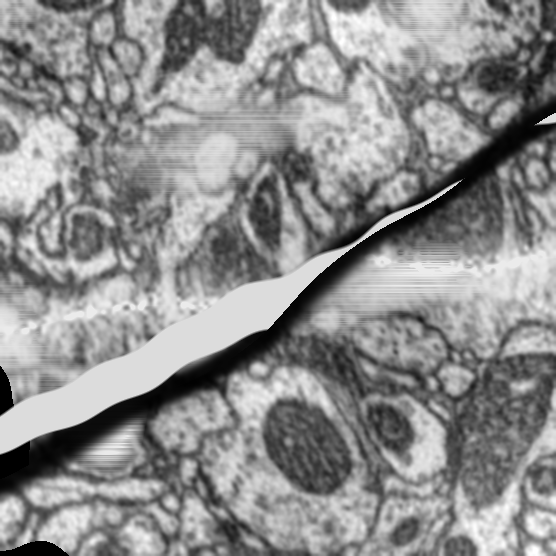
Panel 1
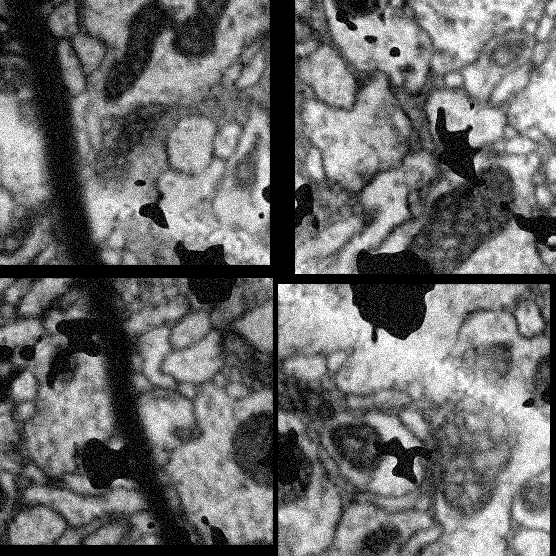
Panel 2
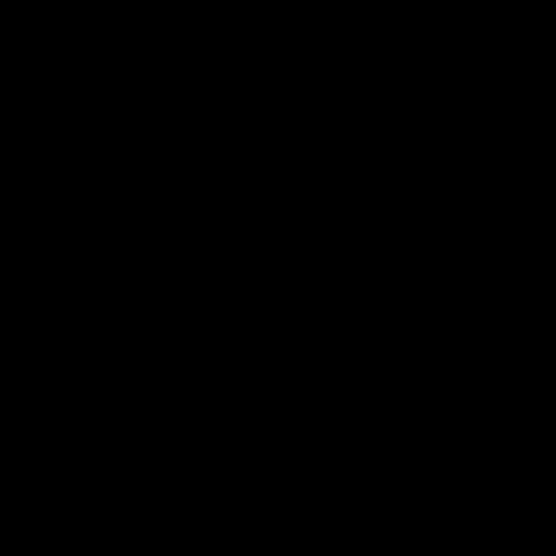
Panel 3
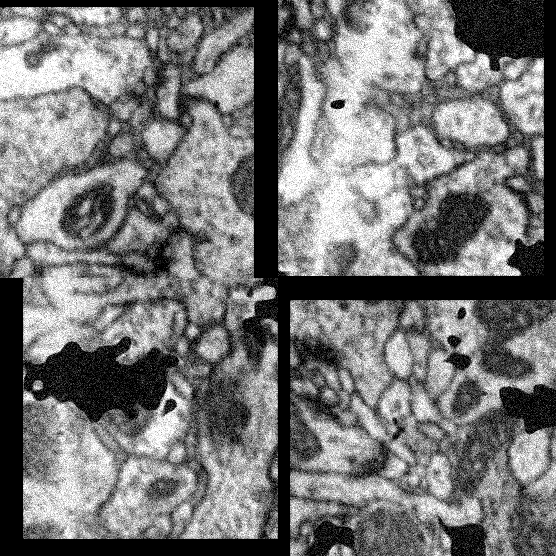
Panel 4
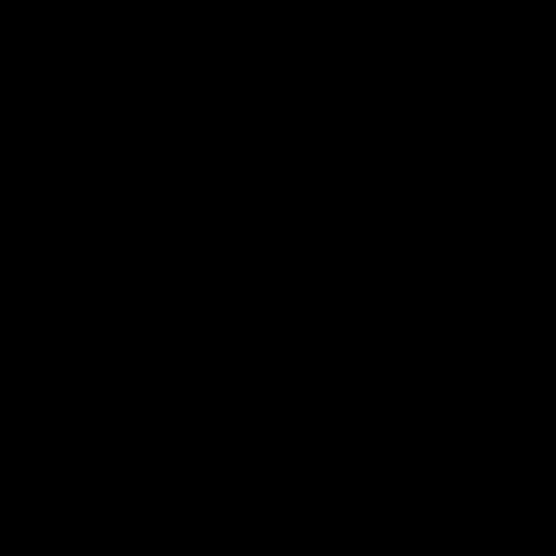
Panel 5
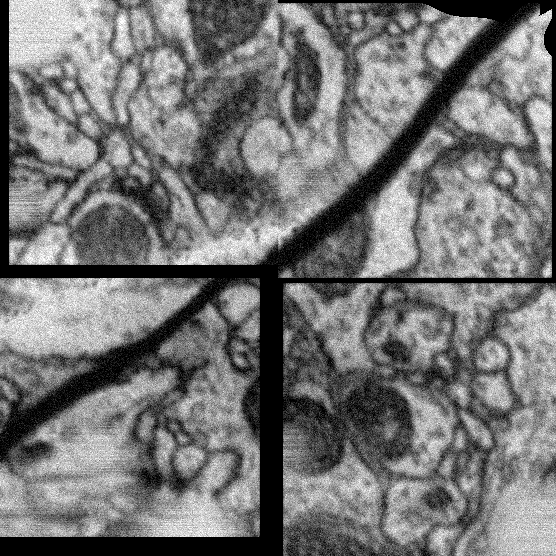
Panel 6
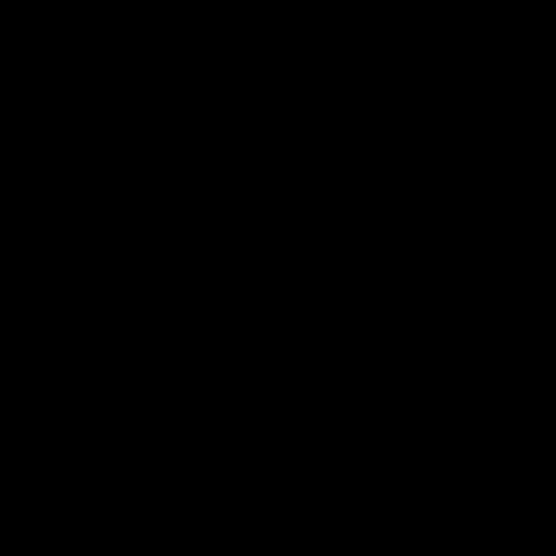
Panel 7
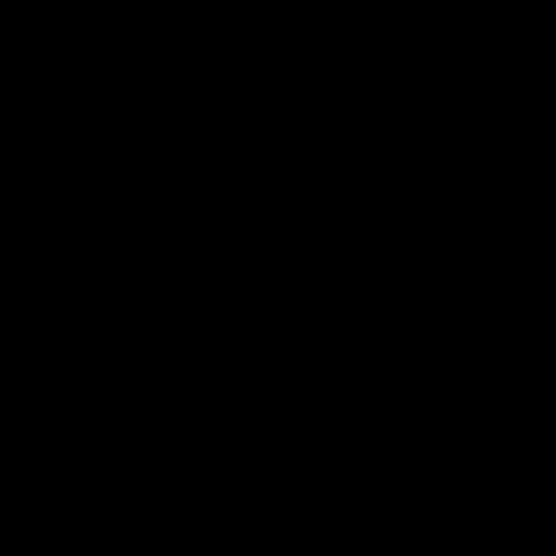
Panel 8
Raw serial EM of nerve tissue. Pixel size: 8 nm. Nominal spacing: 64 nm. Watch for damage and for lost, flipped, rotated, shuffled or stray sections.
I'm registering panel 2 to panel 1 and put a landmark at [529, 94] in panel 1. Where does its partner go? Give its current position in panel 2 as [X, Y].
[530, 70]

